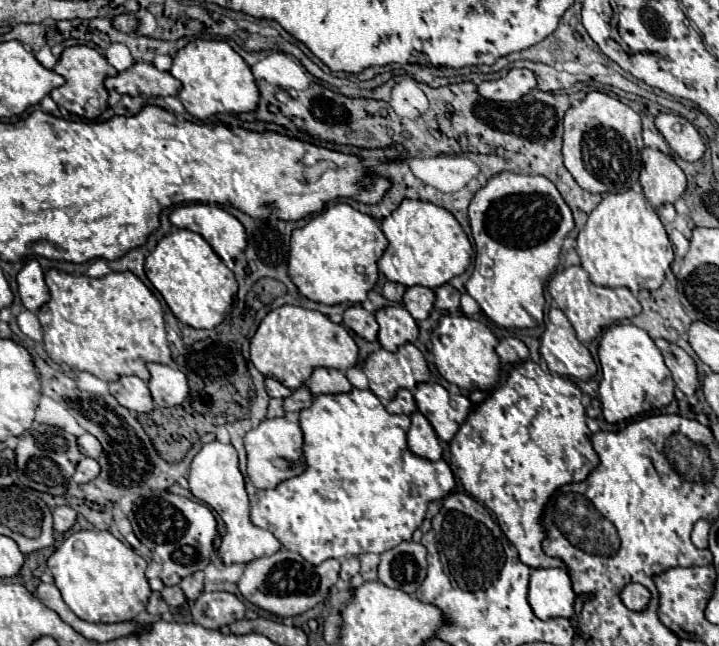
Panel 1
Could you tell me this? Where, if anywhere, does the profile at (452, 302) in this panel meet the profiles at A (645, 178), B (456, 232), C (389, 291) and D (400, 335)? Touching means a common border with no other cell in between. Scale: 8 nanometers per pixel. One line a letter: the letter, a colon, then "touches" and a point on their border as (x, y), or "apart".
A: apart
B: touches (441, 285)
C: apart
D: apart

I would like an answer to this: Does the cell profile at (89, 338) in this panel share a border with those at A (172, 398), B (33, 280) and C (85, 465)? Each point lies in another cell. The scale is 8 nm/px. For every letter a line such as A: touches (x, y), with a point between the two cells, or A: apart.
A: touches (158, 363)
B: touches (48, 291)
C: apart

